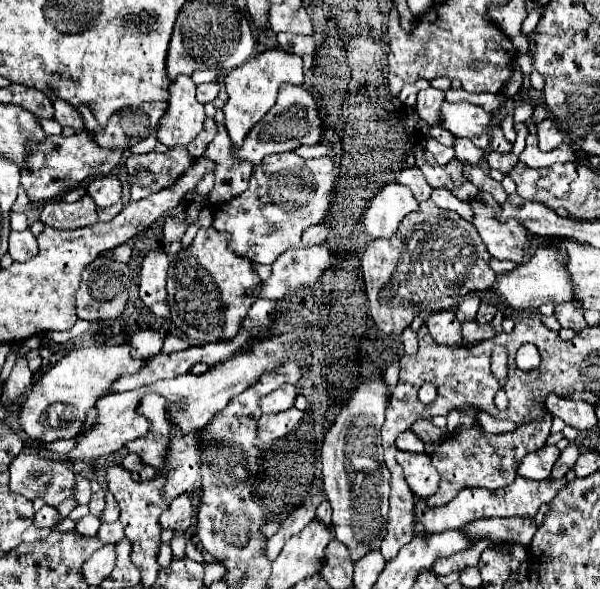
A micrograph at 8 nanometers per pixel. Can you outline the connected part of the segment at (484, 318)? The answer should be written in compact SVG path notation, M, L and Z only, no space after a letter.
M483 302L483 304L479 306L479 312L477 312L477 322L479 322L479 324L489 324L495 314L497 314L497 306Z

